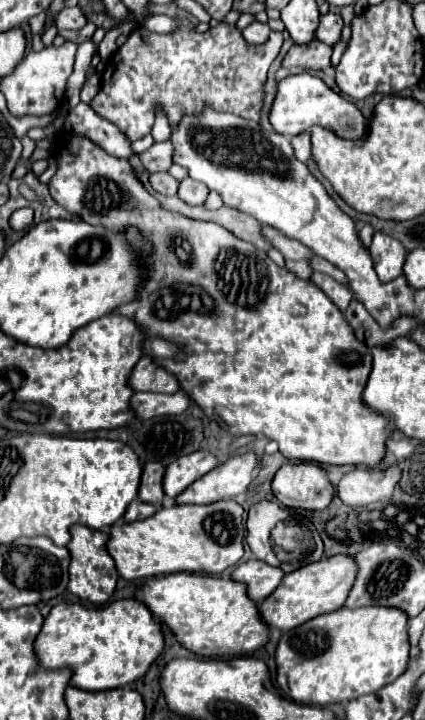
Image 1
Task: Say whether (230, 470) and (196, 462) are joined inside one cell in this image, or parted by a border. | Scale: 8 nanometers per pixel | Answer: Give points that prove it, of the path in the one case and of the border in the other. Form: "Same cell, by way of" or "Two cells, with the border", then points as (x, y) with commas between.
Two cells, with the border (172, 502), (177, 495), (180, 495), (185, 489), (192, 486), (194, 482), (197, 482), (197, 479), (209, 474), (209, 471), (220, 466), (221, 460)

